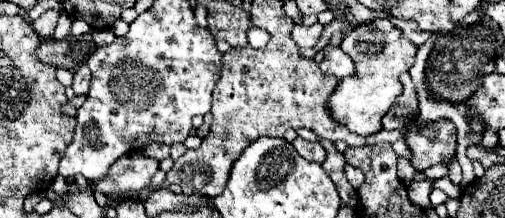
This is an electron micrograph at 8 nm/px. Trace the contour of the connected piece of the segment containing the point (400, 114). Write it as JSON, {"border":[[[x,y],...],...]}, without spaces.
{"border":[[[402,73],[400,81],[402,81],[402,95],[396,99],[392,109],[384,115],[382,119],[384,129],[402,129],[418,117],[418,99],[410,73]]]}

